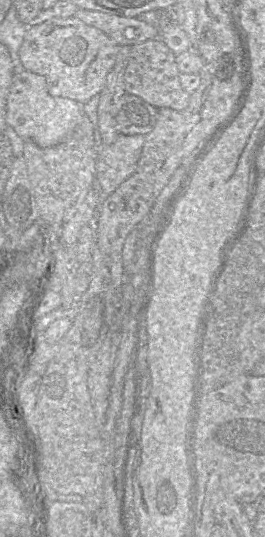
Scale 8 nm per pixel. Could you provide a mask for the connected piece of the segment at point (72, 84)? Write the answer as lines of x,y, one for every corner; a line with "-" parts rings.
75,16
53,17
40,24
27,26
19,57
25,70
45,77
50,95
85,104
105,87
120,46
103,31
85,24

